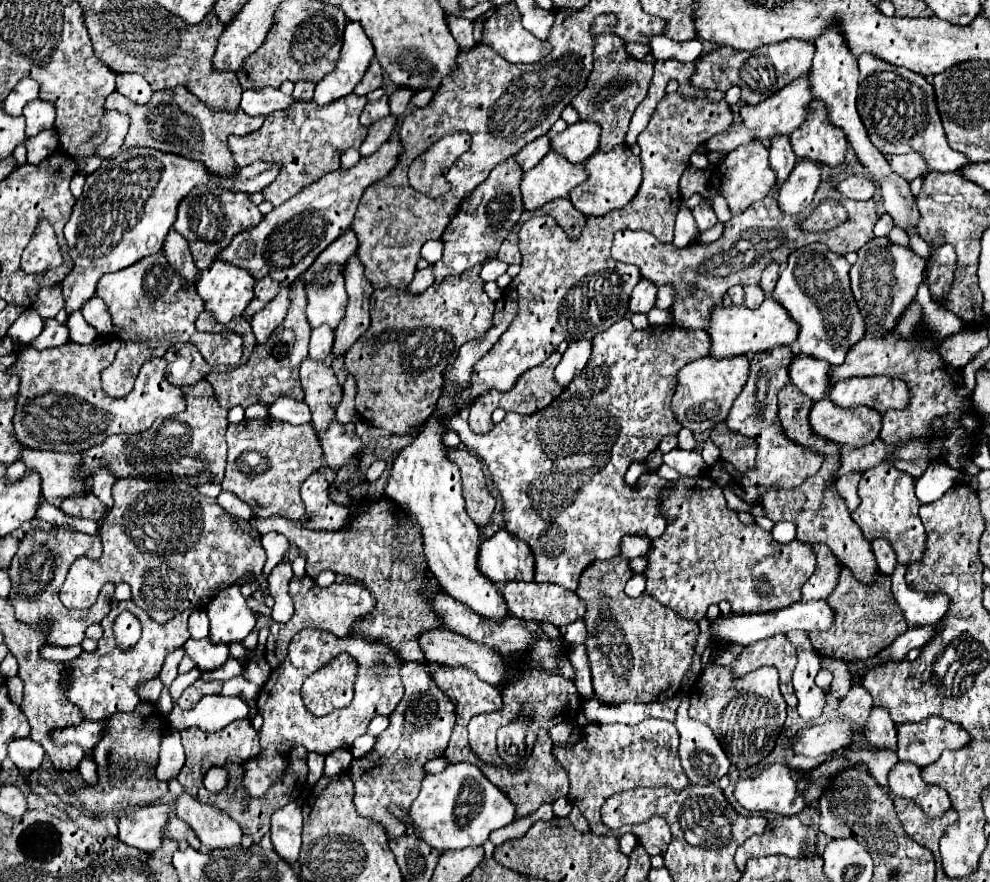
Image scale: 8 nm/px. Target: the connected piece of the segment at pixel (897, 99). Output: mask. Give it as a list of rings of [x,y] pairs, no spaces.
[[[860,56],[858,66],[858,112],[870,142],[882,154],[906,154],[914,150],[924,156],[930,170],[938,172],[958,172],[970,164],[964,154],[958,154],[948,146],[936,108],[934,88],[924,76],[918,76],[906,68],[892,68],[892,64],[876,60],[876,56]]]

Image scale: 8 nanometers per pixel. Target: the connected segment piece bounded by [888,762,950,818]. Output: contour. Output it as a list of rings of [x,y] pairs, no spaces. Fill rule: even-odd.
[[[898,762],[888,772],[888,786],[894,796],[914,800],[932,818],[950,810],[948,794],[938,786],[926,784],[920,776],[920,768],[912,762]]]

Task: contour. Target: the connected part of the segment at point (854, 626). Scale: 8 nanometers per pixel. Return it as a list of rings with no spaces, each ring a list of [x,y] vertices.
[[[842,566],[840,582],[826,602],[832,612],[836,610],[832,628],[828,628],[828,632],[808,632],[812,648],[816,648],[816,652],[824,658],[866,660],[876,654],[876,648],[886,648],[908,628],[908,624],[904,624],[904,616],[900,616],[900,610],[896,608],[896,600],[890,590],[890,578],[884,574],[876,580],[876,586],[868,588],[854,580],[852,572]]]

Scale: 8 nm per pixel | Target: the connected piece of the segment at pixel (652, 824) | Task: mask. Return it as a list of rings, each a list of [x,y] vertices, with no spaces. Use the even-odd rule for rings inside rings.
[[[652,818],[646,824],[636,824],[632,826],[632,834],[640,840],[644,850],[654,856],[654,854],[664,854],[668,844],[670,844],[670,828],[666,820],[662,818]]]

